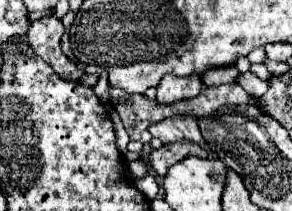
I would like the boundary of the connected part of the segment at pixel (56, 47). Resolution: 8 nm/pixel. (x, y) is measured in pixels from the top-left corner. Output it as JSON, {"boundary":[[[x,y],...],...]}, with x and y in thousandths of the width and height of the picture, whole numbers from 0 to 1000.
{"boundary":[[[164,76],[158,95],[151,85],[123,95],[96,142],[96,209],[137,275],[151,275],[185,322],[185,341],[205,370],[267,379],[281,341],[205,237],[212,152],[219,152],[219,123],[192,76]]]}

